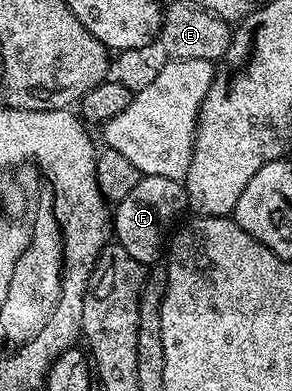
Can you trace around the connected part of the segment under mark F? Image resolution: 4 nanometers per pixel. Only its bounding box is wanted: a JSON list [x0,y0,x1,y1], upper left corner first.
[111,176,186,266]

